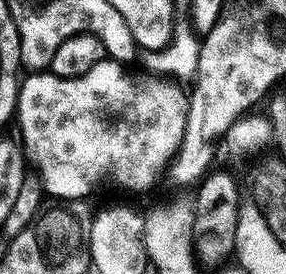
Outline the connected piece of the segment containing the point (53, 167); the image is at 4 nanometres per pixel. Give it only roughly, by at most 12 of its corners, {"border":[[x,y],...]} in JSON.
{"border":[[121,62],[23,76],[23,153],[54,199],[138,193],[184,139],[187,96]]}

